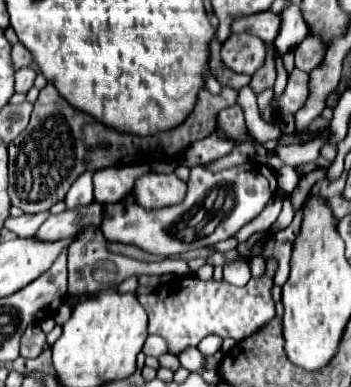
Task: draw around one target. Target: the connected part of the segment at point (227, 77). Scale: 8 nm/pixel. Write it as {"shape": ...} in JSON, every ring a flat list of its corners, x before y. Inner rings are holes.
{"shape":[[214,38,212,44,210,44,210,64,208,64,212,76,222,86,228,86,228,88,234,88,234,90,240,90,242,86,250,84,250,76,248,74,236,74,236,72,232,72,230,68,224,66,224,62,220,60,220,48,222,48,222,44]]}

